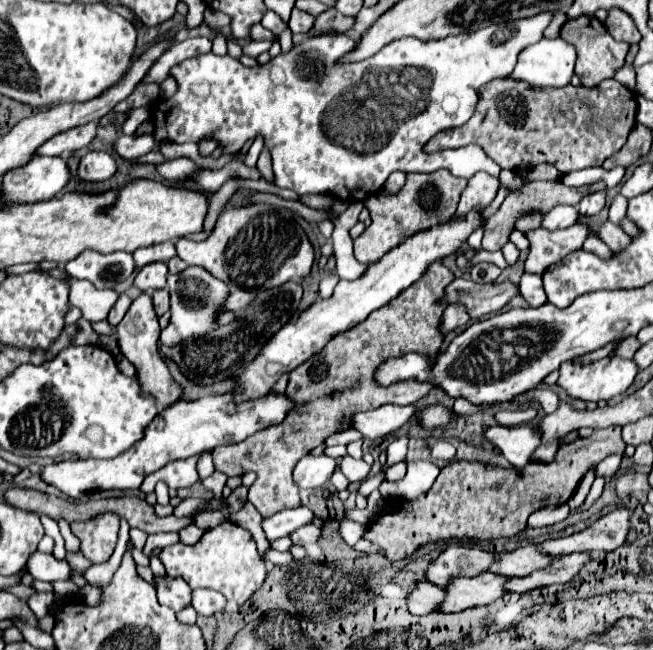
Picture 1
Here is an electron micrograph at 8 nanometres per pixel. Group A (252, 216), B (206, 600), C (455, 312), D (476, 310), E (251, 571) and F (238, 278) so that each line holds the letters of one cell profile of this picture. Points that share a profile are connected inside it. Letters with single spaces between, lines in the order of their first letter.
A F
B
C
D
E

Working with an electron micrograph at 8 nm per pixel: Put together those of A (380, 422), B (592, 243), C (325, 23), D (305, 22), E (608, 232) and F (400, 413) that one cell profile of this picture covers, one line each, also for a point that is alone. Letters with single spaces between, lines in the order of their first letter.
A F
B
C
D
E

